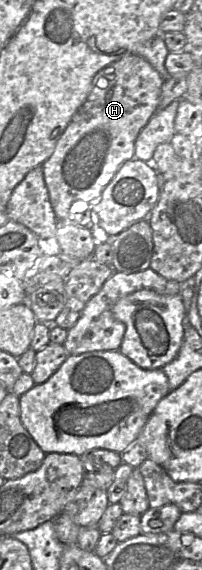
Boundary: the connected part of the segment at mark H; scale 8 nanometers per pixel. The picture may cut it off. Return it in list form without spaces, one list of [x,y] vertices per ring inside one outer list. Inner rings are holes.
[[[128,56],[105,68],[95,80],[84,105],[69,123],[56,148],[43,166],[45,184],[59,224],[69,222],[73,206],[89,206],[114,178],[119,169],[134,158],[135,144],[154,114],[163,113],[162,101],[168,82],[139,56]]]

